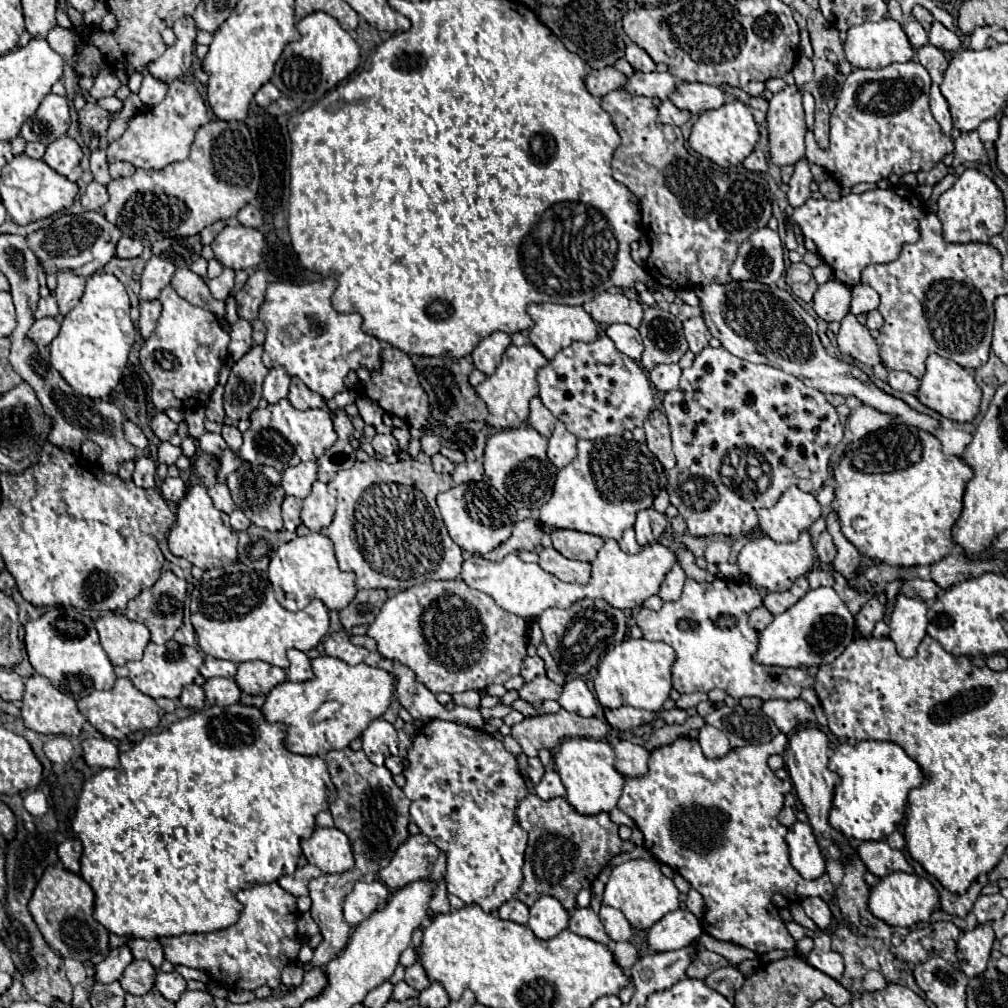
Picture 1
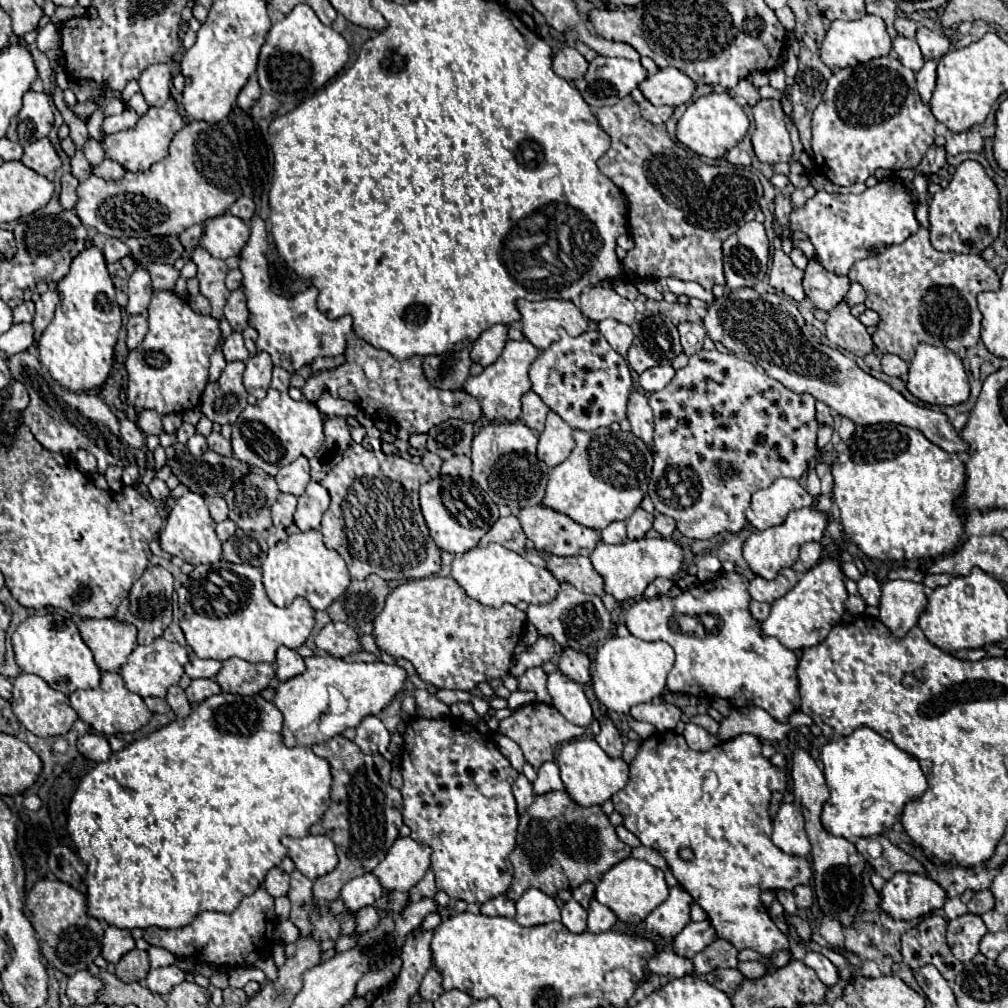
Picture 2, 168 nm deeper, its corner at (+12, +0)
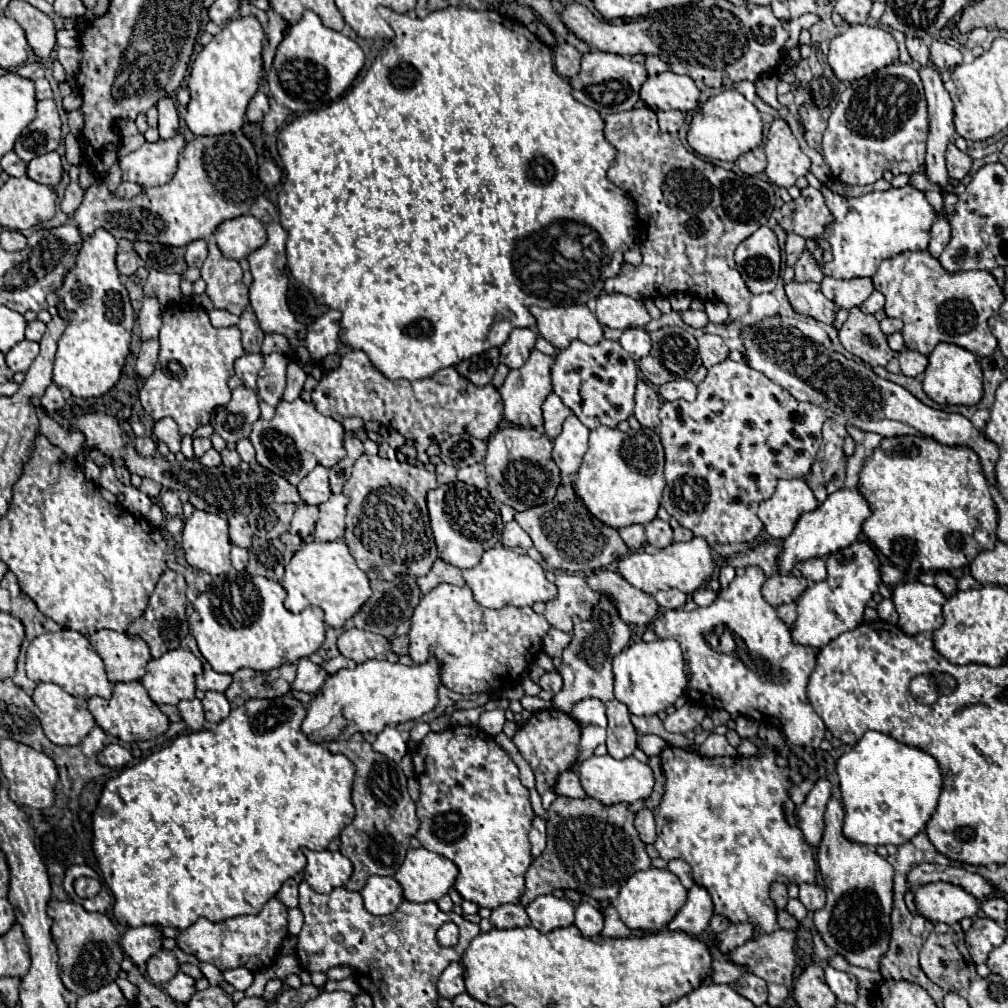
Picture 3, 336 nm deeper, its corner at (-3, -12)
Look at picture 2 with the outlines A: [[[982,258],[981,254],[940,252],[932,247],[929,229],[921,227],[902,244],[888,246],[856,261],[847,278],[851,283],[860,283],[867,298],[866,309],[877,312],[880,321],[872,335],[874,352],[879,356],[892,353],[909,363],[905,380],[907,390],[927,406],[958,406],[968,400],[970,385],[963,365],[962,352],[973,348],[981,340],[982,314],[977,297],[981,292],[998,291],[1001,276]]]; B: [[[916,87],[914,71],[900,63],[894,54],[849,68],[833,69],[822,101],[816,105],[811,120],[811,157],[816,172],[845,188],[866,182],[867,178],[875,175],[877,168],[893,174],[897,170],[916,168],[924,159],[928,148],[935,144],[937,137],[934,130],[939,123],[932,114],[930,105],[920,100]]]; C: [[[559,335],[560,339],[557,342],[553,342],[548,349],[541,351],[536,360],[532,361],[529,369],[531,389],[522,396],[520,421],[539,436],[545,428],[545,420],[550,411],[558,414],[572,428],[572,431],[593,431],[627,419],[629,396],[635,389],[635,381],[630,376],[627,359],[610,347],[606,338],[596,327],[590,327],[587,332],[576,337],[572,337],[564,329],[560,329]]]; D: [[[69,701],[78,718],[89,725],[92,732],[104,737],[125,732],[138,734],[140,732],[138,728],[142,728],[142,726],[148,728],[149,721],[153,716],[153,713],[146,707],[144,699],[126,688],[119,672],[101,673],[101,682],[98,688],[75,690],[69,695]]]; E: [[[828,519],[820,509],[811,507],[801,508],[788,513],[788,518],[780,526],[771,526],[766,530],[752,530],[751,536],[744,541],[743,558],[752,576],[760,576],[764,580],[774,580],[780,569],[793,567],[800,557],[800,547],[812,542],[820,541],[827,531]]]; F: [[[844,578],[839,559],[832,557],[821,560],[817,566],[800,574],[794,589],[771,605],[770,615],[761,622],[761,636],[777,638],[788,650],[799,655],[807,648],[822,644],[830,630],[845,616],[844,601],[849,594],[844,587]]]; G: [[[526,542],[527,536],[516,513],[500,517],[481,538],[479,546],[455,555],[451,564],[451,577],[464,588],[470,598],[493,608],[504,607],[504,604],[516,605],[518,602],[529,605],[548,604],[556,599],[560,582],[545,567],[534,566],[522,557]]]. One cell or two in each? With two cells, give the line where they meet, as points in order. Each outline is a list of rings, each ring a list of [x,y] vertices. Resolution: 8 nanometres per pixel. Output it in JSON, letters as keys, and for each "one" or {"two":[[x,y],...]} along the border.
{"A":{"two":[[961,356],[947,347],[921,342],[915,348],[909,363]]},"B":"one","C":{"two":[[530,389],[541,399],[550,410]]},"D":"one","E":"one","F":"one","G":{"two":[[479,545],[484,546],[495,542],[507,549],[520,552]]}}

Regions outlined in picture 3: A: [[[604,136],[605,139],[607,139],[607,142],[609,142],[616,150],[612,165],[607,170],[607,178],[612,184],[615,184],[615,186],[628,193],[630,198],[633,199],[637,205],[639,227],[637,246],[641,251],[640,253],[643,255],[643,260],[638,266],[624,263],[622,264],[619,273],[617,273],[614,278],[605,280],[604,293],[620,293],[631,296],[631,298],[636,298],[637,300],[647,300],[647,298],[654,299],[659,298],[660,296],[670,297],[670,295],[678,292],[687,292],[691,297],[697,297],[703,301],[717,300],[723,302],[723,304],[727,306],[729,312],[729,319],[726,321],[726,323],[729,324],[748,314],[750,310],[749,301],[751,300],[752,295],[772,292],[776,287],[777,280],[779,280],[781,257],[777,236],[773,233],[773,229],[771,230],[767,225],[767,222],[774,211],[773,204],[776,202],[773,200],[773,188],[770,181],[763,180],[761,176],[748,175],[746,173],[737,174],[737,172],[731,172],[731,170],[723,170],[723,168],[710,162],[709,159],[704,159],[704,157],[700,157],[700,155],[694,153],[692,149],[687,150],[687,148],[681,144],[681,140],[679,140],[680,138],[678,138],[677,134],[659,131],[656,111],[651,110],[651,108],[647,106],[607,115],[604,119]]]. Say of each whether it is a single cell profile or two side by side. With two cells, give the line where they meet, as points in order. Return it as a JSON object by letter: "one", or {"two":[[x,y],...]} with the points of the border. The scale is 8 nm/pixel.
{"A":{"two":[[766,225],[761,225],[745,237],[736,246],[733,253],[736,270],[752,294]]}}

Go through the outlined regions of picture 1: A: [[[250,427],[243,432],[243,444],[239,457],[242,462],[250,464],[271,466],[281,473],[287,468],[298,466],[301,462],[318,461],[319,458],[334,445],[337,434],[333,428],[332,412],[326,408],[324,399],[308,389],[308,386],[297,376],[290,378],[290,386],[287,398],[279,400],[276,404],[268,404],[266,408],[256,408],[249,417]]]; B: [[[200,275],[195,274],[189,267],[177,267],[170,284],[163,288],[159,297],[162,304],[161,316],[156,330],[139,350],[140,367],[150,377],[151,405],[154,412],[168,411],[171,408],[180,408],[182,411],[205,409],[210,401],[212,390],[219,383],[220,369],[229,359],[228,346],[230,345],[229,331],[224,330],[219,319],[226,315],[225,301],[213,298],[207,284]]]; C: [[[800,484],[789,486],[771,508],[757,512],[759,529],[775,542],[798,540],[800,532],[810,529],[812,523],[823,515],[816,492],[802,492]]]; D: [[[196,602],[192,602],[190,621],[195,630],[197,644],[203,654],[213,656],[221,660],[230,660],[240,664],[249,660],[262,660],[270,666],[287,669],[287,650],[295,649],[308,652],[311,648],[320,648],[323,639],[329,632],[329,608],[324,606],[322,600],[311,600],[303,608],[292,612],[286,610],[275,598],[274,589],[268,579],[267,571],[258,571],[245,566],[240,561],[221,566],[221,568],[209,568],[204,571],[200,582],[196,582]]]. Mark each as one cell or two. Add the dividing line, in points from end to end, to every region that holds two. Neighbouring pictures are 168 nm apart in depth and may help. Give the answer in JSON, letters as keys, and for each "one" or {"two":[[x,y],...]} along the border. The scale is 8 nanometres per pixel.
{"A":{"two":[[287,398],[298,409],[325,408]]},"B":{"two":[[169,285],[182,297],[191,303],[206,308],[218,319]]},"C":"one","D":"one"}

